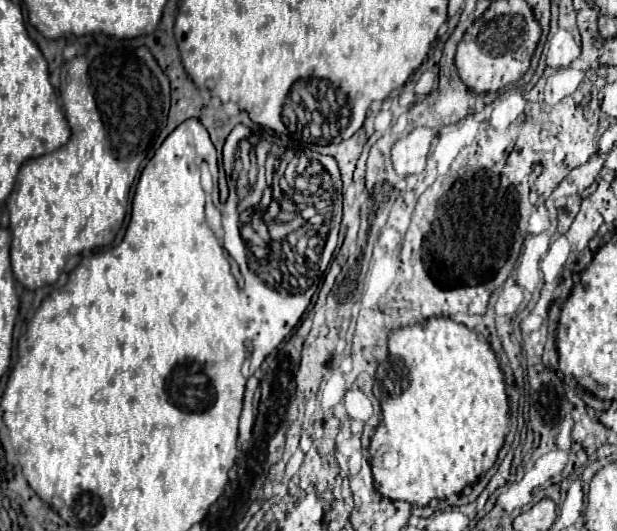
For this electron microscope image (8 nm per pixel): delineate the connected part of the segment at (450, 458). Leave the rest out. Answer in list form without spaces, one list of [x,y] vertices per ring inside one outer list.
[[[429,317],[423,323],[417,325],[407,325],[407,327],[399,327],[393,329],[389,333],[389,357],[385,361],[379,363],[377,373],[375,373],[375,385],[373,385],[373,395],[379,399],[381,403],[381,411],[383,411],[383,419],[379,423],[379,427],[375,429],[375,435],[371,437],[371,445],[369,445],[369,465],[373,469],[373,477],[375,477],[375,487],[381,495],[389,497],[389,499],[401,499],[407,501],[411,505],[419,505],[425,507],[429,505],[429,501],[437,499],[445,499],[453,493],[461,493],[467,485],[473,485],[477,481],[477,477],[481,473],[485,473],[487,469],[493,467],[499,449],[503,447],[503,439],[505,439],[509,431],[509,403],[507,403],[507,393],[505,393],[505,383],[503,383],[503,373],[501,367],[497,363],[497,357],[491,349],[491,345],[477,335],[475,331],[467,329],[461,323],[455,323],[449,317]]]

